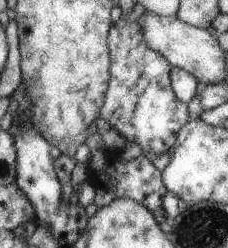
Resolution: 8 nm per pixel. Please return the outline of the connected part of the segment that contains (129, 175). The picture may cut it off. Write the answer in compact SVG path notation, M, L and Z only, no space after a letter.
M106 150L106 165L105 169L97 176L87 176L87 182L91 182L95 190L95 198L93 203L97 209L111 204L119 198L136 201L145 209L152 213L157 223L162 223L166 220L165 210L161 206L163 196L168 194L167 188L163 185L163 178L161 172L153 167L152 162L143 155L133 160L121 160L121 156L113 155L109 150Z

